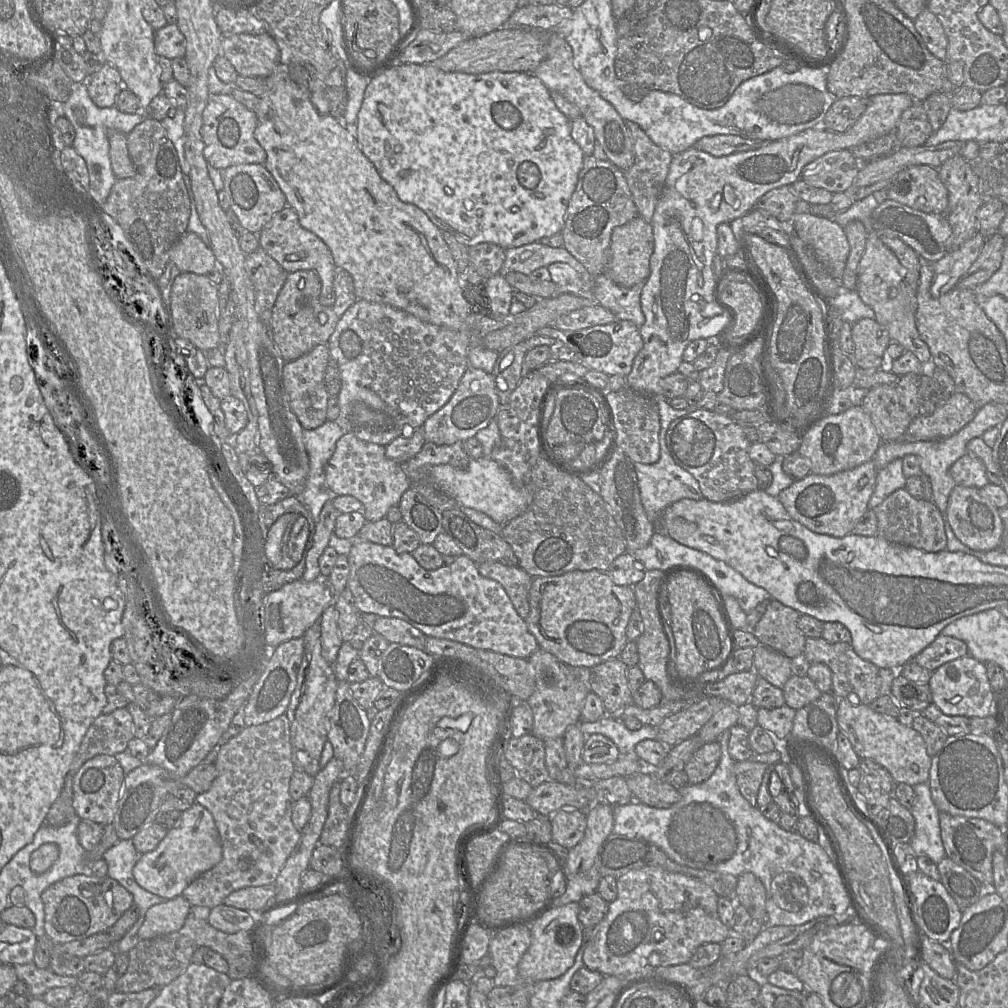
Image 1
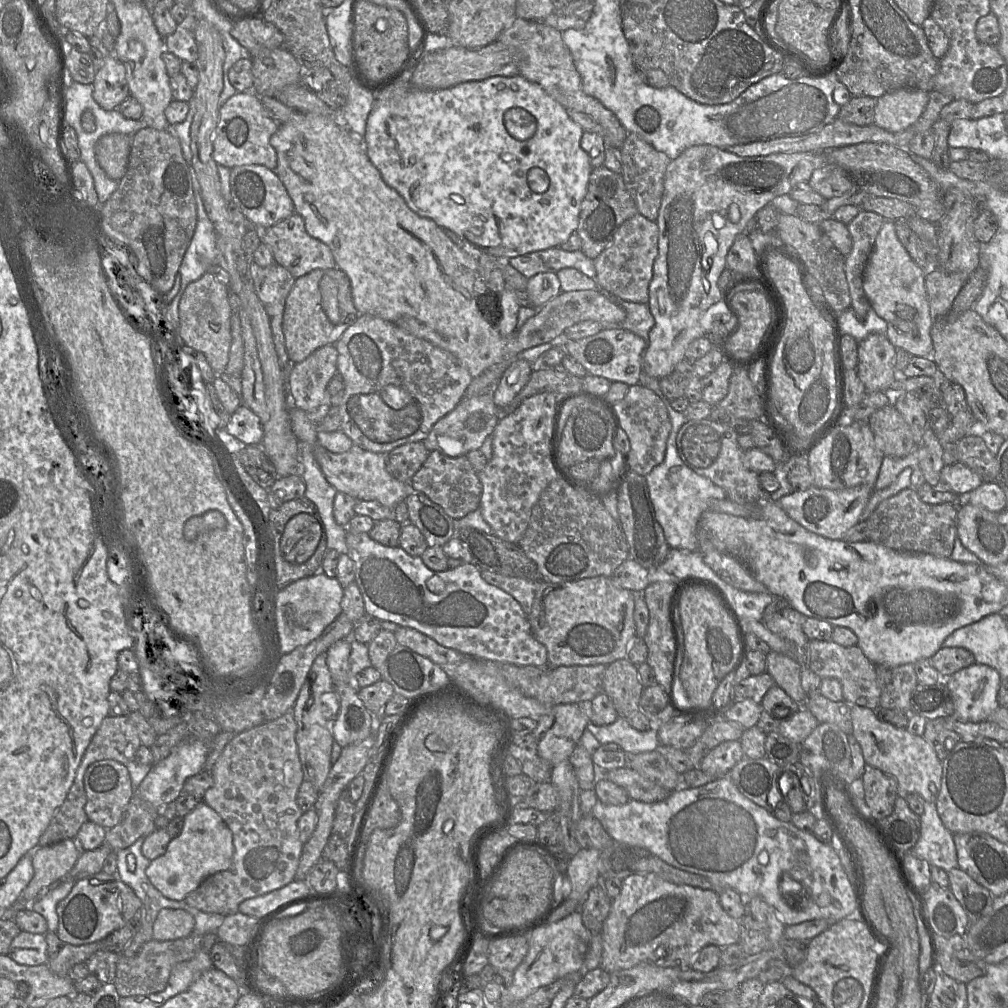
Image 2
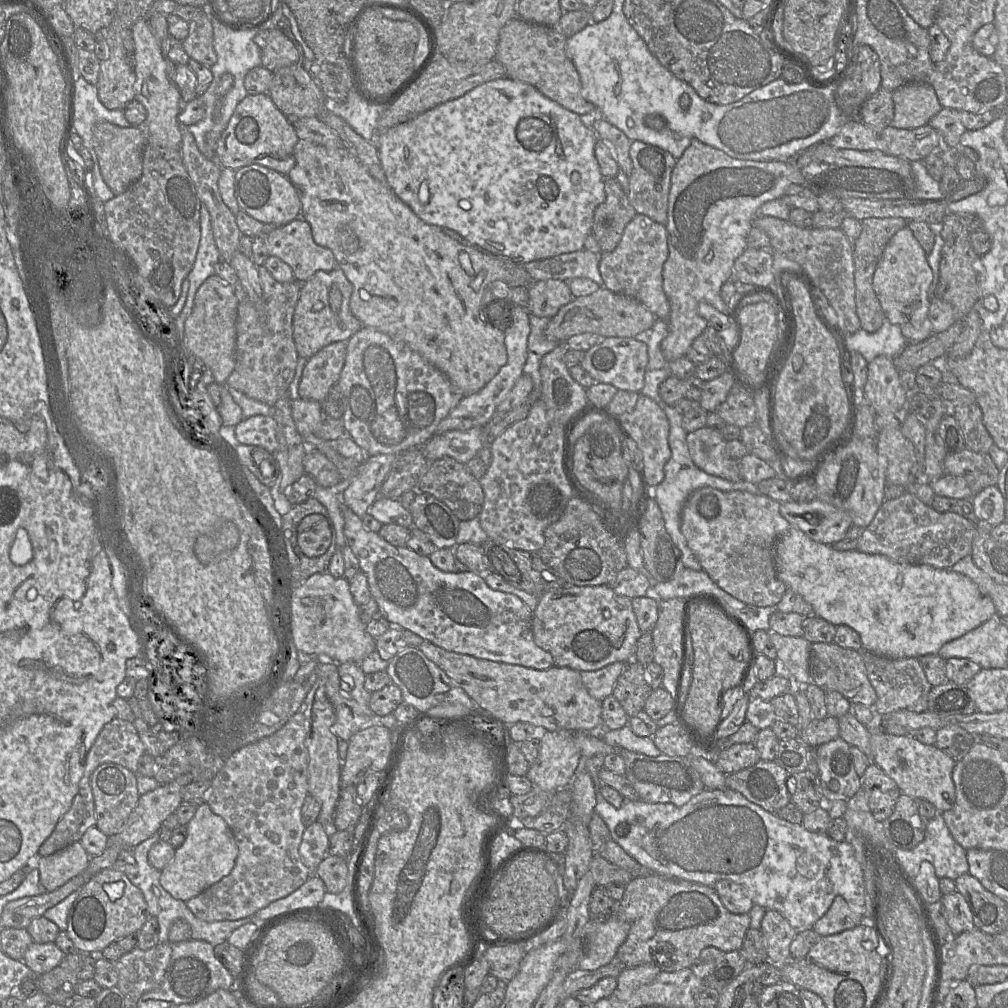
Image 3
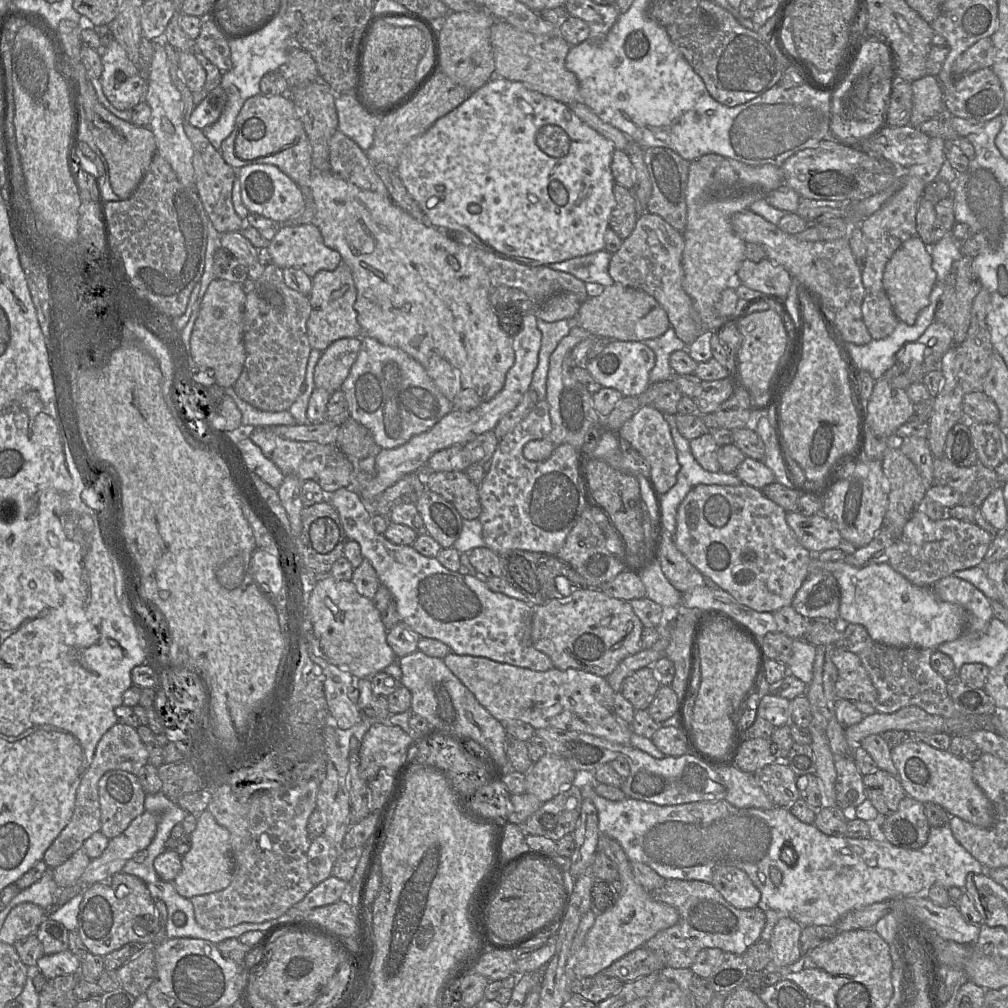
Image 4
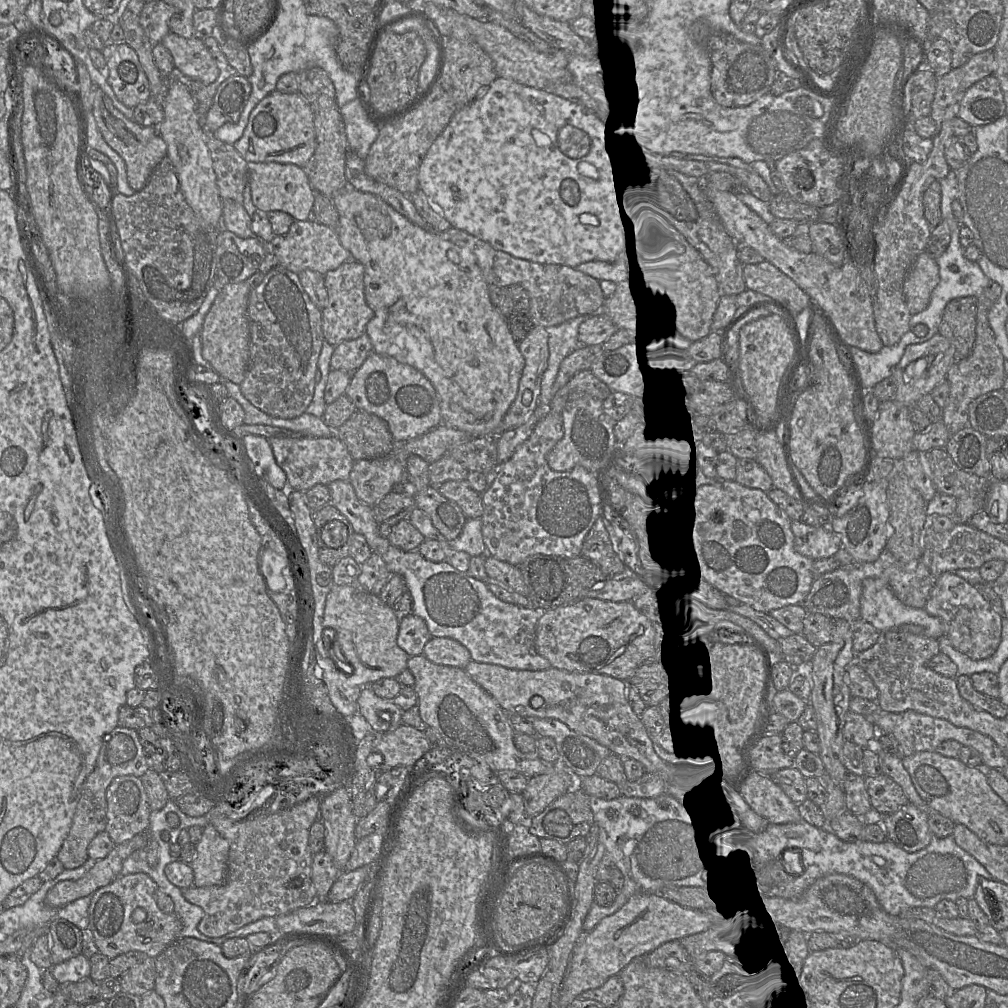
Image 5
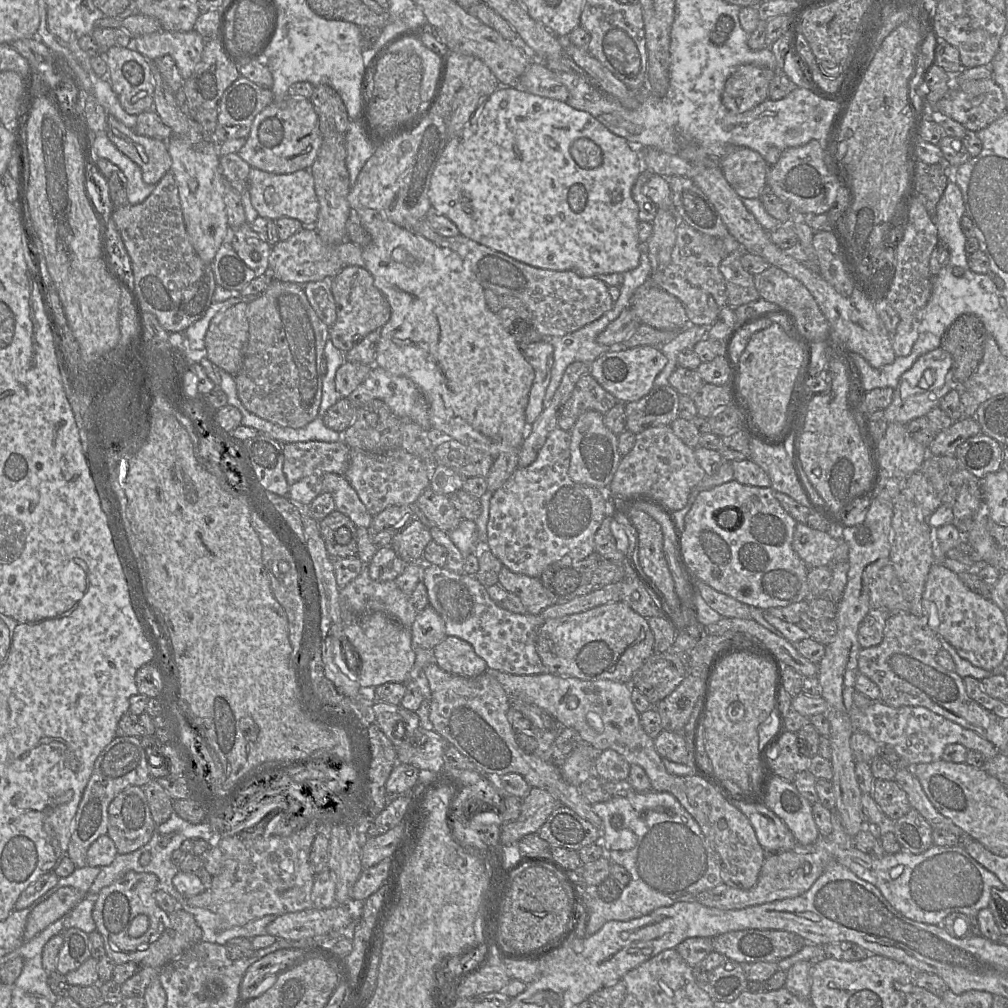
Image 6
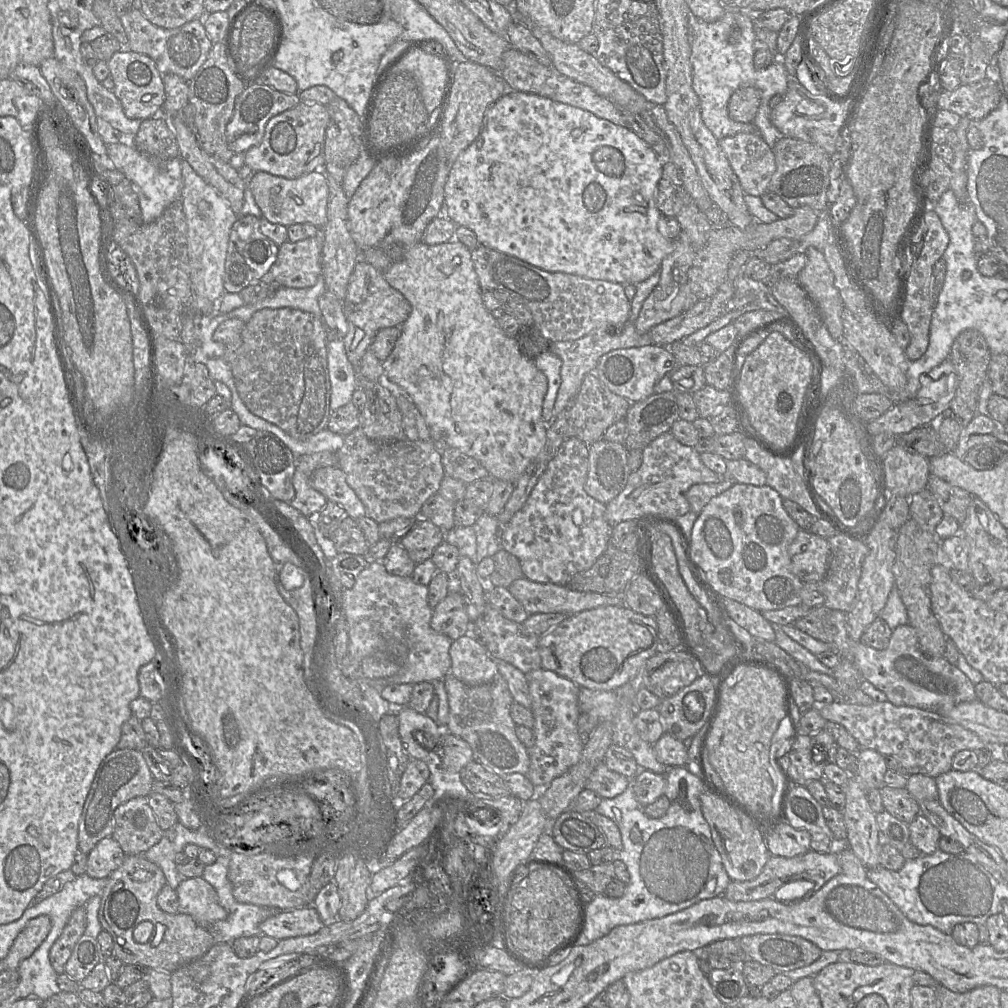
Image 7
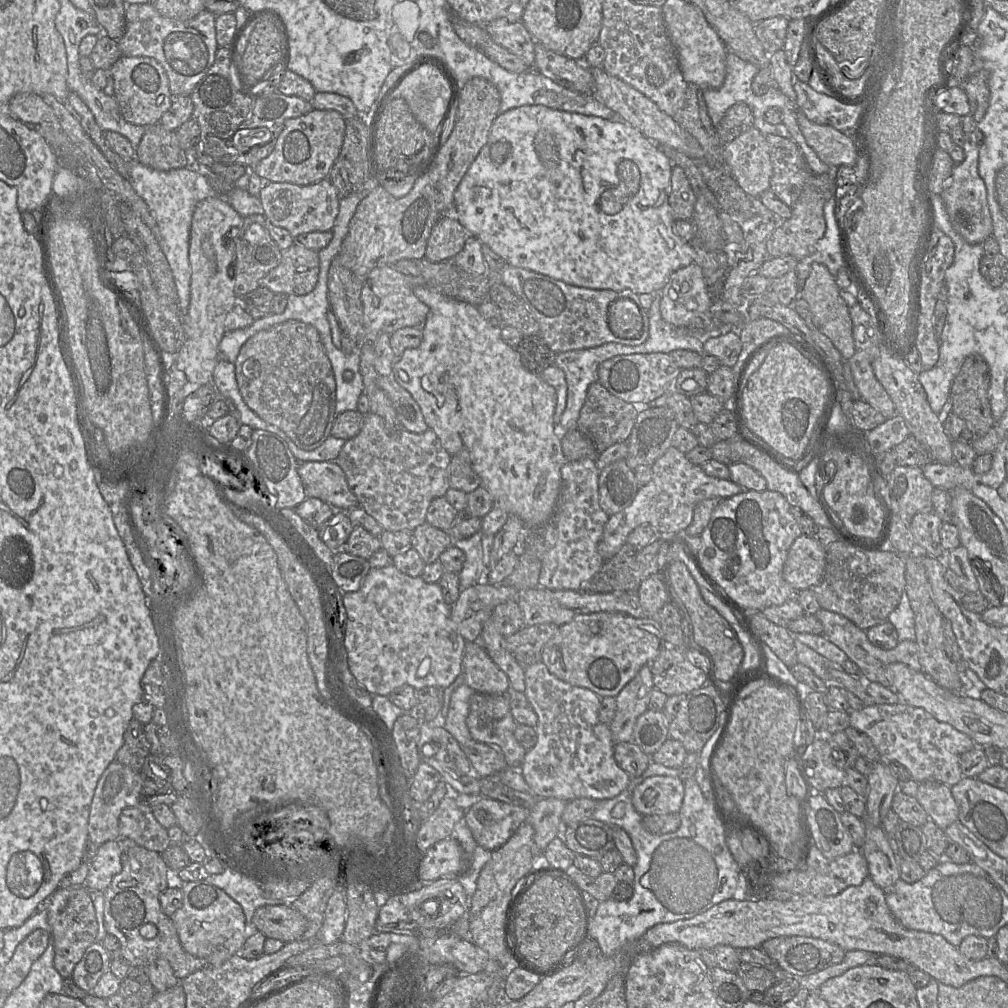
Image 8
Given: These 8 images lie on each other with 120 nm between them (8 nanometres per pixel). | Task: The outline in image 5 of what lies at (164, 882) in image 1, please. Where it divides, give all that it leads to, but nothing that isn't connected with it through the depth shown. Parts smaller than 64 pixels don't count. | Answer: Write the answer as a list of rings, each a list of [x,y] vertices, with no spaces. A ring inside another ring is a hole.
[[[209,823],[203,827],[202,837],[195,847],[197,854],[190,864],[194,874],[193,886],[223,884],[227,877],[228,841]]]

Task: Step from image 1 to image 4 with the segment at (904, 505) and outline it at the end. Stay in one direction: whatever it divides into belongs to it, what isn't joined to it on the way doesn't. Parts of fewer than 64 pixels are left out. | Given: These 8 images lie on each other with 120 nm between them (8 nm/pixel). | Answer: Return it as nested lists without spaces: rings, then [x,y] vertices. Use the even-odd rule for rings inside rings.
[[[920,509],[906,523],[900,537],[891,536],[881,527],[869,544],[846,555],[844,561],[855,567],[886,563],[913,585],[932,588],[938,580],[957,570],[982,565],[993,538],[991,533],[975,524],[950,516],[931,520]]]

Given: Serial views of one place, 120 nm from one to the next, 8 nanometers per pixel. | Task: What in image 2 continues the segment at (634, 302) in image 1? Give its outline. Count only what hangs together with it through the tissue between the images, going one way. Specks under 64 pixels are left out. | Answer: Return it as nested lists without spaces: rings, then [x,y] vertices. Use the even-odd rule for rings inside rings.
[[[598,288],[603,294],[605,294],[612,302],[620,305],[626,312],[626,318],[625,320],[621,323],[621,328],[624,328],[628,331],[633,332],[634,334],[642,337],[648,346],[648,341],[649,341],[649,332],[655,325],[655,319],[648,307],[648,304],[643,304],[643,303],[634,303],[630,301],[626,301],[623,299],[620,299],[614,295],[609,294],[608,292],[602,291],[600,288]]]

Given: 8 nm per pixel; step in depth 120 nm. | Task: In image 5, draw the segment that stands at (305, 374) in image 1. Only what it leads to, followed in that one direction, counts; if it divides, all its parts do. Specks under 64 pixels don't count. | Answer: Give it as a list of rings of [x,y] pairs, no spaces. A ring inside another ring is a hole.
[[[366,333],[354,340],[344,341],[334,348],[330,361],[331,370],[355,372],[373,351]]]

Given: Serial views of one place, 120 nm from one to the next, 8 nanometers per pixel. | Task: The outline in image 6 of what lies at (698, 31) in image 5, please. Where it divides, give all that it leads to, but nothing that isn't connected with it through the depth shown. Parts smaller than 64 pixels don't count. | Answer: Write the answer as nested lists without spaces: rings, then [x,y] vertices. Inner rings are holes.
[[[753,64],[735,68],[725,83],[722,103],[739,114],[752,110],[769,98],[769,87],[775,71]]]

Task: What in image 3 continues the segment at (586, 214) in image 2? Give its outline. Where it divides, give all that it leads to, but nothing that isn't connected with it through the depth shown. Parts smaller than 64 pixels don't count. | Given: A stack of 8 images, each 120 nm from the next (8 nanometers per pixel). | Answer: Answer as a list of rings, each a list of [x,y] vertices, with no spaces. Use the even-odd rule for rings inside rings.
[[[605,178],[604,190],[606,198],[594,211],[591,231],[602,255],[616,248],[625,227],[637,214],[616,178]]]

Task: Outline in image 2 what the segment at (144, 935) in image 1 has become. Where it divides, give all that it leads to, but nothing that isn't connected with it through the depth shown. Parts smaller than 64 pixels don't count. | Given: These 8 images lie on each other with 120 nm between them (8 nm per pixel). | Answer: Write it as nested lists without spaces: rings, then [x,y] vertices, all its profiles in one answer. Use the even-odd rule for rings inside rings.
[[[163,908],[153,924],[153,939],[175,940],[194,932],[194,917],[184,909]]]

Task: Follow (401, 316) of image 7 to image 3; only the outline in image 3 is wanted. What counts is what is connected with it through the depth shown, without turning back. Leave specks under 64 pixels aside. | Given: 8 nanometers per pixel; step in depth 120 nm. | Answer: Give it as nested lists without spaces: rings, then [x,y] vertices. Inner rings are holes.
[[[339,267],[331,271],[317,271],[311,278],[301,285],[300,295],[293,314],[293,339],[299,357],[310,358],[323,347],[338,341],[348,341],[351,336],[358,332],[363,324],[350,311],[350,298],[353,292],[353,285],[347,279]],[[336,286],[342,294],[342,303],[339,312],[334,312],[329,304],[329,291]]]

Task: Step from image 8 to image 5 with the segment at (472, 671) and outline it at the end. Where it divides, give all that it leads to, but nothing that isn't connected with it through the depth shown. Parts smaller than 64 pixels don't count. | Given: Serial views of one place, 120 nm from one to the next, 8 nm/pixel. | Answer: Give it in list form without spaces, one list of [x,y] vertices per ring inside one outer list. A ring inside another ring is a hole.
[[[432,637],[425,644],[423,655],[439,665],[464,669],[472,660],[469,650],[460,642],[447,637]]]

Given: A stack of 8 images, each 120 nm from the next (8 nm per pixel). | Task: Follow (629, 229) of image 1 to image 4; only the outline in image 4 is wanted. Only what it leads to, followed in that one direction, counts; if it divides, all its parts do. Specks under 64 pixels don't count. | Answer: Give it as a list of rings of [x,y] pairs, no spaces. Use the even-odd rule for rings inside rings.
[[[641,213],[631,234],[612,254],[608,272],[615,283],[636,288],[655,298],[667,313],[671,327],[685,344],[693,343],[703,332],[702,323],[693,301],[684,291],[682,254],[683,234],[657,214]]]

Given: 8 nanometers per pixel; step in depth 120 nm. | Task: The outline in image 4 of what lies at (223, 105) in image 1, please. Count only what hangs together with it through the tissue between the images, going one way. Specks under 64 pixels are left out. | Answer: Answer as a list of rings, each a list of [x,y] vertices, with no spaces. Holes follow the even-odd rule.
[[[258,94],[247,99],[237,116],[232,133],[223,141],[220,152],[224,160],[236,170],[252,164],[277,166],[299,186],[305,199],[304,210],[299,215],[283,222],[282,225],[314,224],[316,206],[310,187],[312,178],[312,147],[295,105],[288,95],[265,96]]]

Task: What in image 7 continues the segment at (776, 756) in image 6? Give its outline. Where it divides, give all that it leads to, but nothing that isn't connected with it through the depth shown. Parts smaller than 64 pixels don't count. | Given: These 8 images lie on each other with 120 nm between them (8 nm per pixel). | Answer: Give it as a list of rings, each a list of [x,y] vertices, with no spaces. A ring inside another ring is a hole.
[[[798,735],[790,751],[777,761],[791,784],[805,786],[807,781],[823,781],[823,770],[812,760],[812,740],[808,735]]]

